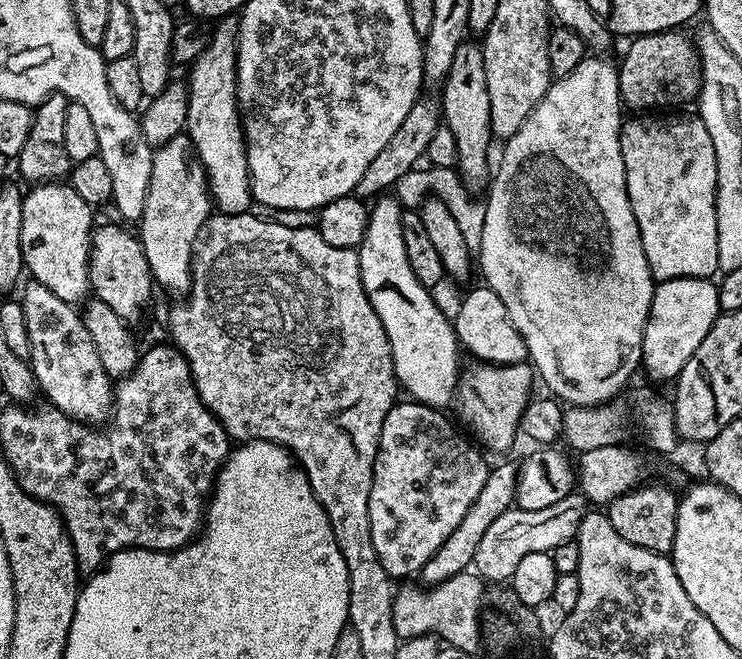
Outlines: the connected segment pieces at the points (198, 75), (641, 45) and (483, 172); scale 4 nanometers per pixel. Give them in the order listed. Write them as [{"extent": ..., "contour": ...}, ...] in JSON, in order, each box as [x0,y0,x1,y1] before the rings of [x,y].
[{"extent":[187,15,254,216],"contour":[[[235,15],[223,17],[213,27],[212,37],[202,54],[190,65],[188,86],[187,136],[196,147],[196,158],[206,177],[208,191],[221,213],[237,216],[251,209],[254,201],[248,159],[244,145],[244,128],[240,125],[240,107],[236,105],[236,30]]]},{"extent":[618,31,700,110],"contour":[[[683,31],[655,32],[645,36],[637,36],[618,60],[620,74],[620,99],[632,110],[676,110],[679,104],[688,104],[700,95],[700,54],[695,43],[683,36]]]},{"extent":[442,39,494,186],"contour":[[[465,39],[454,53],[454,62],[442,85],[442,120],[458,142],[458,162],[456,168],[460,179],[469,186],[475,186],[489,179],[488,147],[494,144],[490,126],[490,96],[486,90],[486,62],[484,49],[475,39]]]}]

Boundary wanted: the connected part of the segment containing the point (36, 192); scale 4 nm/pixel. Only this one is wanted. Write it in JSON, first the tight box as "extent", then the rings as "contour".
{"extent":[22,182,93,305],"contour":[[[40,182],[29,188],[32,189],[27,189],[22,206],[22,254],[27,275],[66,303],[79,305],[90,292],[88,258],[92,254],[93,205],[82,202],[82,198],[74,194],[71,183],[68,182]]]}

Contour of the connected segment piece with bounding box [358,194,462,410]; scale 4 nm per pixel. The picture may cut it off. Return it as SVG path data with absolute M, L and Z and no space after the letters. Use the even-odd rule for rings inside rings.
M384 194L371 205L368 213L368 229L359 246L360 277L362 286L370 298L370 306L374 306L374 314L382 322L388 335L390 350L394 358L394 370L401 389L409 392L411 399L417 404L428 404L432 408L447 409L453 403L456 386L460 382L462 363L460 364L461 345L458 343L453 321L447 320L434 306L431 291L414 278L414 270L410 270L410 261L406 258L406 246L402 242L402 218L405 209L395 195Z

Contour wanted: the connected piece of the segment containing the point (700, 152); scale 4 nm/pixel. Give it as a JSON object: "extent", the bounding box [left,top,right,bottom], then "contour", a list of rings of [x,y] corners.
{"extent":[620,114,718,281],"contour":[[[636,114],[633,120],[625,119],[620,125],[620,145],[622,146],[622,162],[626,170],[626,190],[630,198],[630,206],[634,210],[634,218],[638,222],[638,230],[642,234],[642,250],[646,250],[646,262],[652,271],[653,281],[670,279],[702,279],[717,275],[718,262],[718,218],[716,217],[716,155],[714,142],[710,142],[710,130],[700,120],[699,115],[676,116],[680,114]]]}

